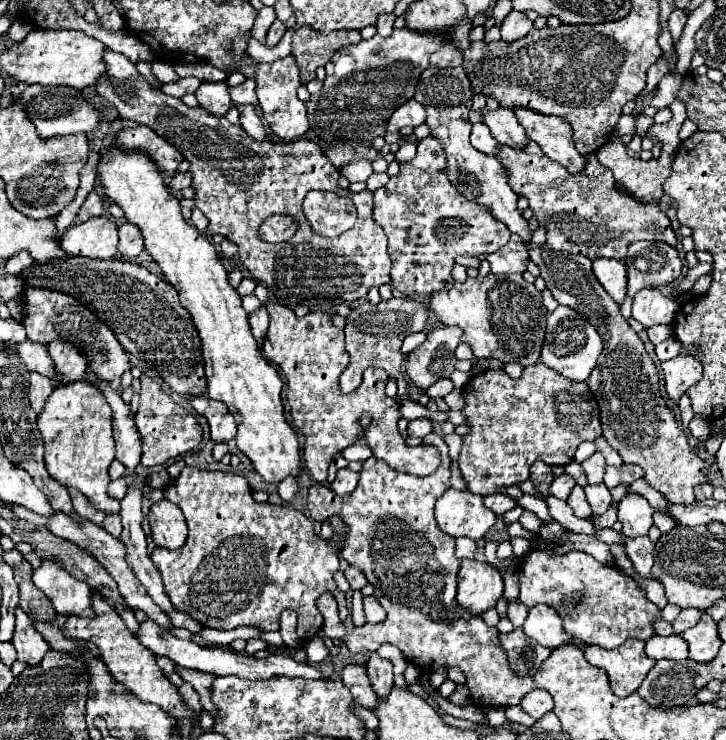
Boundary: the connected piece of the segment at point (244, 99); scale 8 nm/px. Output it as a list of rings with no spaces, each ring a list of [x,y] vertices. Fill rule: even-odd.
[[[253,77],[249,78],[244,84],[240,84],[240,86],[236,86],[236,88],[230,88],[230,96],[232,96],[234,106],[246,106],[246,104],[258,106],[258,102],[256,102],[256,92],[254,92],[256,83],[253,79]]]

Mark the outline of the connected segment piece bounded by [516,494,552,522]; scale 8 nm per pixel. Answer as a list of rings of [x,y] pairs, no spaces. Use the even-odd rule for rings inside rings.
[[[524,494],[524,496],[522,496],[520,500],[516,500],[516,502],[518,502],[518,506],[522,506],[522,508],[534,512],[542,522],[552,522],[550,510],[548,510],[548,506],[546,506],[544,500],[540,500],[540,498],[536,498],[536,496],[528,496],[528,494]]]

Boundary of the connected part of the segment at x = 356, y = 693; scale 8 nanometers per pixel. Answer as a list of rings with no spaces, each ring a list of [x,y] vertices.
[[[358,664],[344,666],[342,668],[342,682],[350,690],[356,704],[360,704],[360,706],[364,706],[368,710],[374,710],[376,694],[374,694],[374,690],[370,686],[370,680],[368,680],[368,674],[366,674],[364,666],[358,666]]]

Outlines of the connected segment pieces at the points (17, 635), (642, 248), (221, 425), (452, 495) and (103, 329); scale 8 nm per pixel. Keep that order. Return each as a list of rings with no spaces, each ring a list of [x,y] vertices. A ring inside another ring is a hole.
[[[16,608],[16,628],[12,636],[12,644],[18,652],[18,660],[28,664],[38,664],[42,656],[48,652],[48,642],[34,630],[34,622],[24,614],[22,608]]]
[[[634,242],[624,260],[628,272],[628,296],[646,286],[664,286],[680,276],[682,262],[676,248],[666,242]]]
[[[194,396],[190,398],[192,408],[202,414],[210,424],[210,436],[214,442],[228,442],[236,436],[236,422],[234,416],[228,412],[224,402],[206,398],[206,396]]]
[[[450,488],[436,502],[436,522],[438,522],[442,532],[446,532],[454,538],[466,536],[466,538],[472,538],[472,540],[480,540],[496,524],[496,516],[484,506],[484,498],[480,494],[472,494],[470,490]]]
[[[30,286],[22,294],[22,304],[22,324],[26,328],[26,336],[30,342],[48,344],[52,340],[62,340],[72,344],[88,358],[86,372],[94,374],[98,380],[104,382],[114,382],[126,370],[132,370],[128,352],[122,350],[122,344],[118,342],[116,334],[104,322],[98,322],[98,318],[94,318],[94,314],[90,314],[90,310],[86,310],[86,306],[82,306],[74,296],[58,290],[36,290]]]

